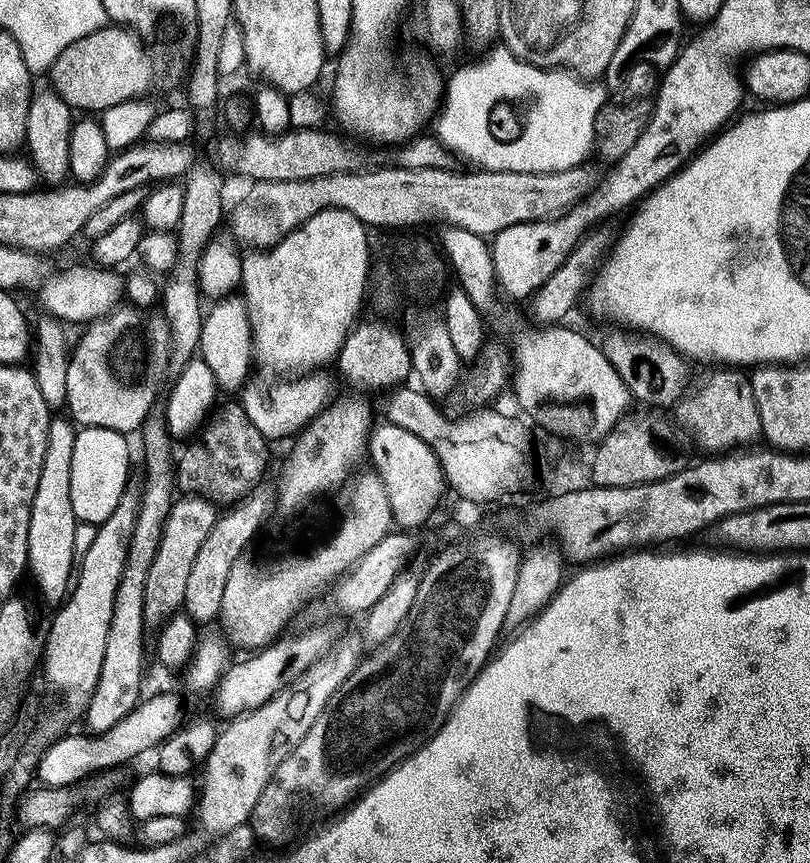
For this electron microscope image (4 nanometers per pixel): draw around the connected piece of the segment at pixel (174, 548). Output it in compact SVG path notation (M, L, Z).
M190 494L179 498L173 503L167 516L159 548L145 582L143 618L145 625L153 630L159 629L183 607L190 570L218 517L217 507L204 497Z

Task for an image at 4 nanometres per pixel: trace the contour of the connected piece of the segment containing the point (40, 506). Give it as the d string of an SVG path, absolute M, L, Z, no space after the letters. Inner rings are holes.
M71 419L48 421L48 445L42 458L42 474L38 474L38 490L34 490L34 501L31 503L30 527L27 531L28 572L33 576L41 596L53 606L61 605L69 593L74 569L76 566L76 532L80 522L76 516L76 508L72 506L74 481L72 479L72 463L74 462L74 438L78 428Z

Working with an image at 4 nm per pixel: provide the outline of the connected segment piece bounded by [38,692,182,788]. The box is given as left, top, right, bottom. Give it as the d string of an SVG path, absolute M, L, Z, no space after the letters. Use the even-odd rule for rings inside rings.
M170 693L141 699L132 712L120 721L108 726L101 736L70 736L64 734L54 740L40 757L38 780L45 788L64 788L79 784L85 777L115 769L115 764L124 764L147 748L155 749L180 728L180 700Z

